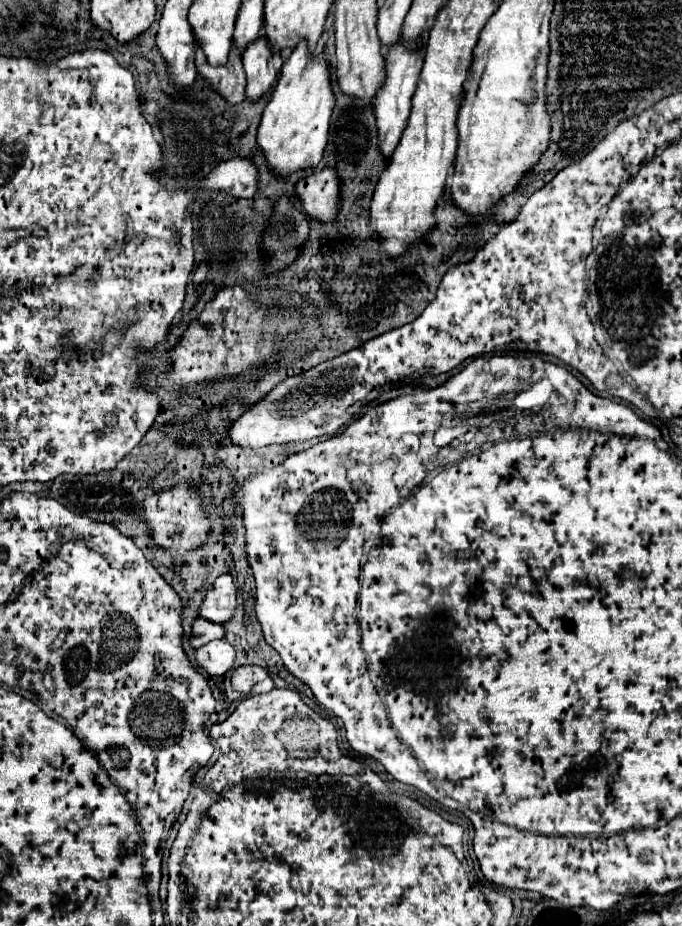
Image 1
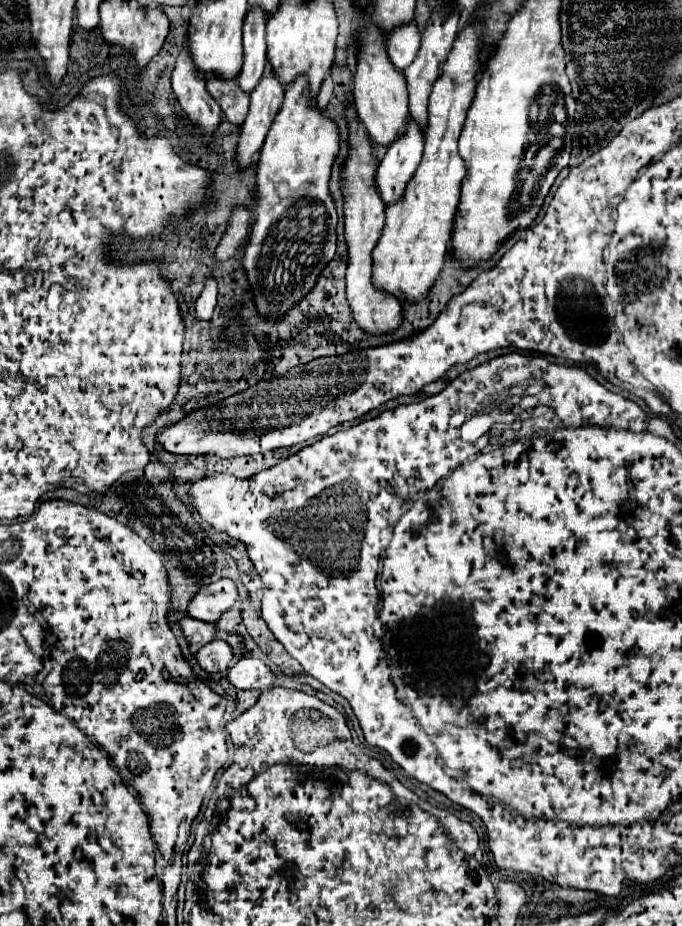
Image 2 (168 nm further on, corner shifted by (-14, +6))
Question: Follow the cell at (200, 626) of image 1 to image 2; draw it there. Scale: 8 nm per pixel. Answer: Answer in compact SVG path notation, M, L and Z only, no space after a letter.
M184 617L180 621L182 631L190 643L190 651L196 653L200 647L204 647L206 643L210 643L212 639L216 639L216 625L214 623L206 623L206 621L196 621L192 617Z

